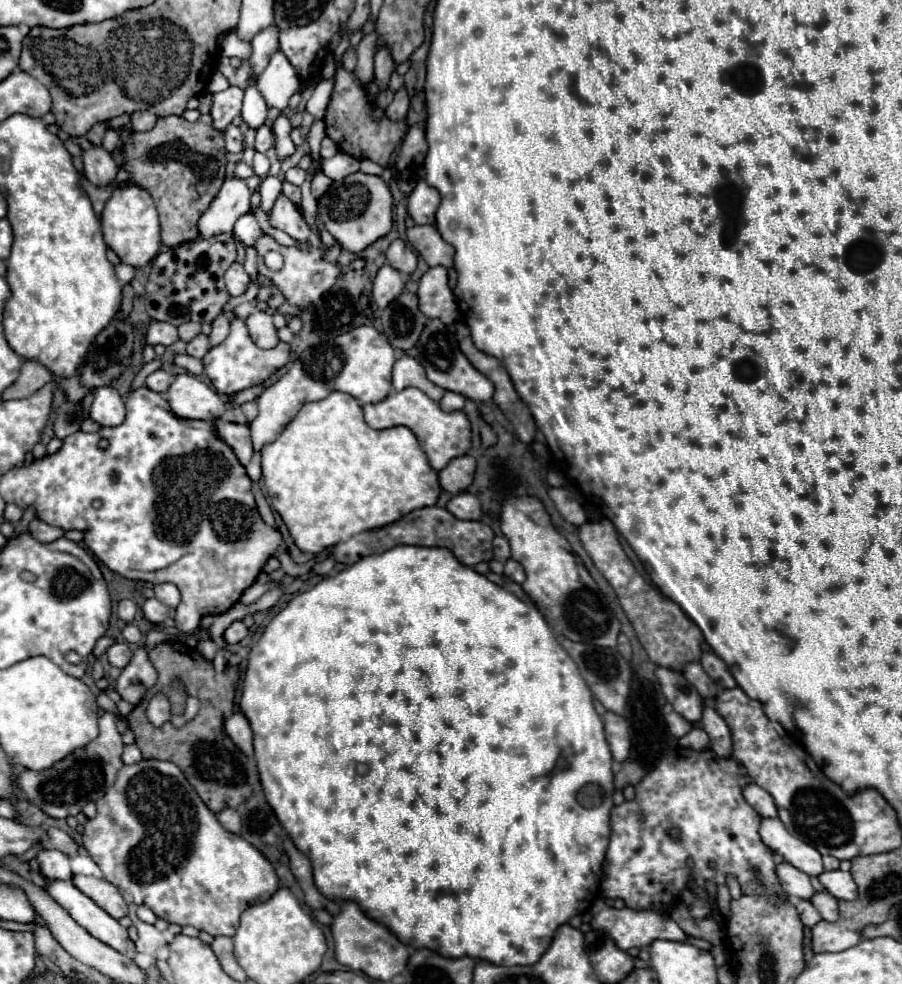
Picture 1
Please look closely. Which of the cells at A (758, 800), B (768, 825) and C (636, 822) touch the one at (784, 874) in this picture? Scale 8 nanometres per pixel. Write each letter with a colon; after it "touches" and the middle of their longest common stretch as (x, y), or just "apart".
A: apart
B: touches (798, 868)
C: touches (779, 882)

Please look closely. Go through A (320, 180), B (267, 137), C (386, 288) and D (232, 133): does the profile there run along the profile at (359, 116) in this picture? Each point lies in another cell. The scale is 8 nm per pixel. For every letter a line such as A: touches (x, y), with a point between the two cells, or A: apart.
A: apart
B: apart
C: apart
D: apart

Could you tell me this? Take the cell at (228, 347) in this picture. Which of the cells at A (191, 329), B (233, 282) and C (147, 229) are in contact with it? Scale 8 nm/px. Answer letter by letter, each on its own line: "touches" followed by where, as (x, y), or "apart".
A: apart
B: apart
C: apart

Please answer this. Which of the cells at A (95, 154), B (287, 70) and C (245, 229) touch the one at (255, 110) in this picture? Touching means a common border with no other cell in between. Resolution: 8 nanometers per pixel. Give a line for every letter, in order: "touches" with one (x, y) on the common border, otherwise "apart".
A: apart
B: touches (261, 93)
C: apart

